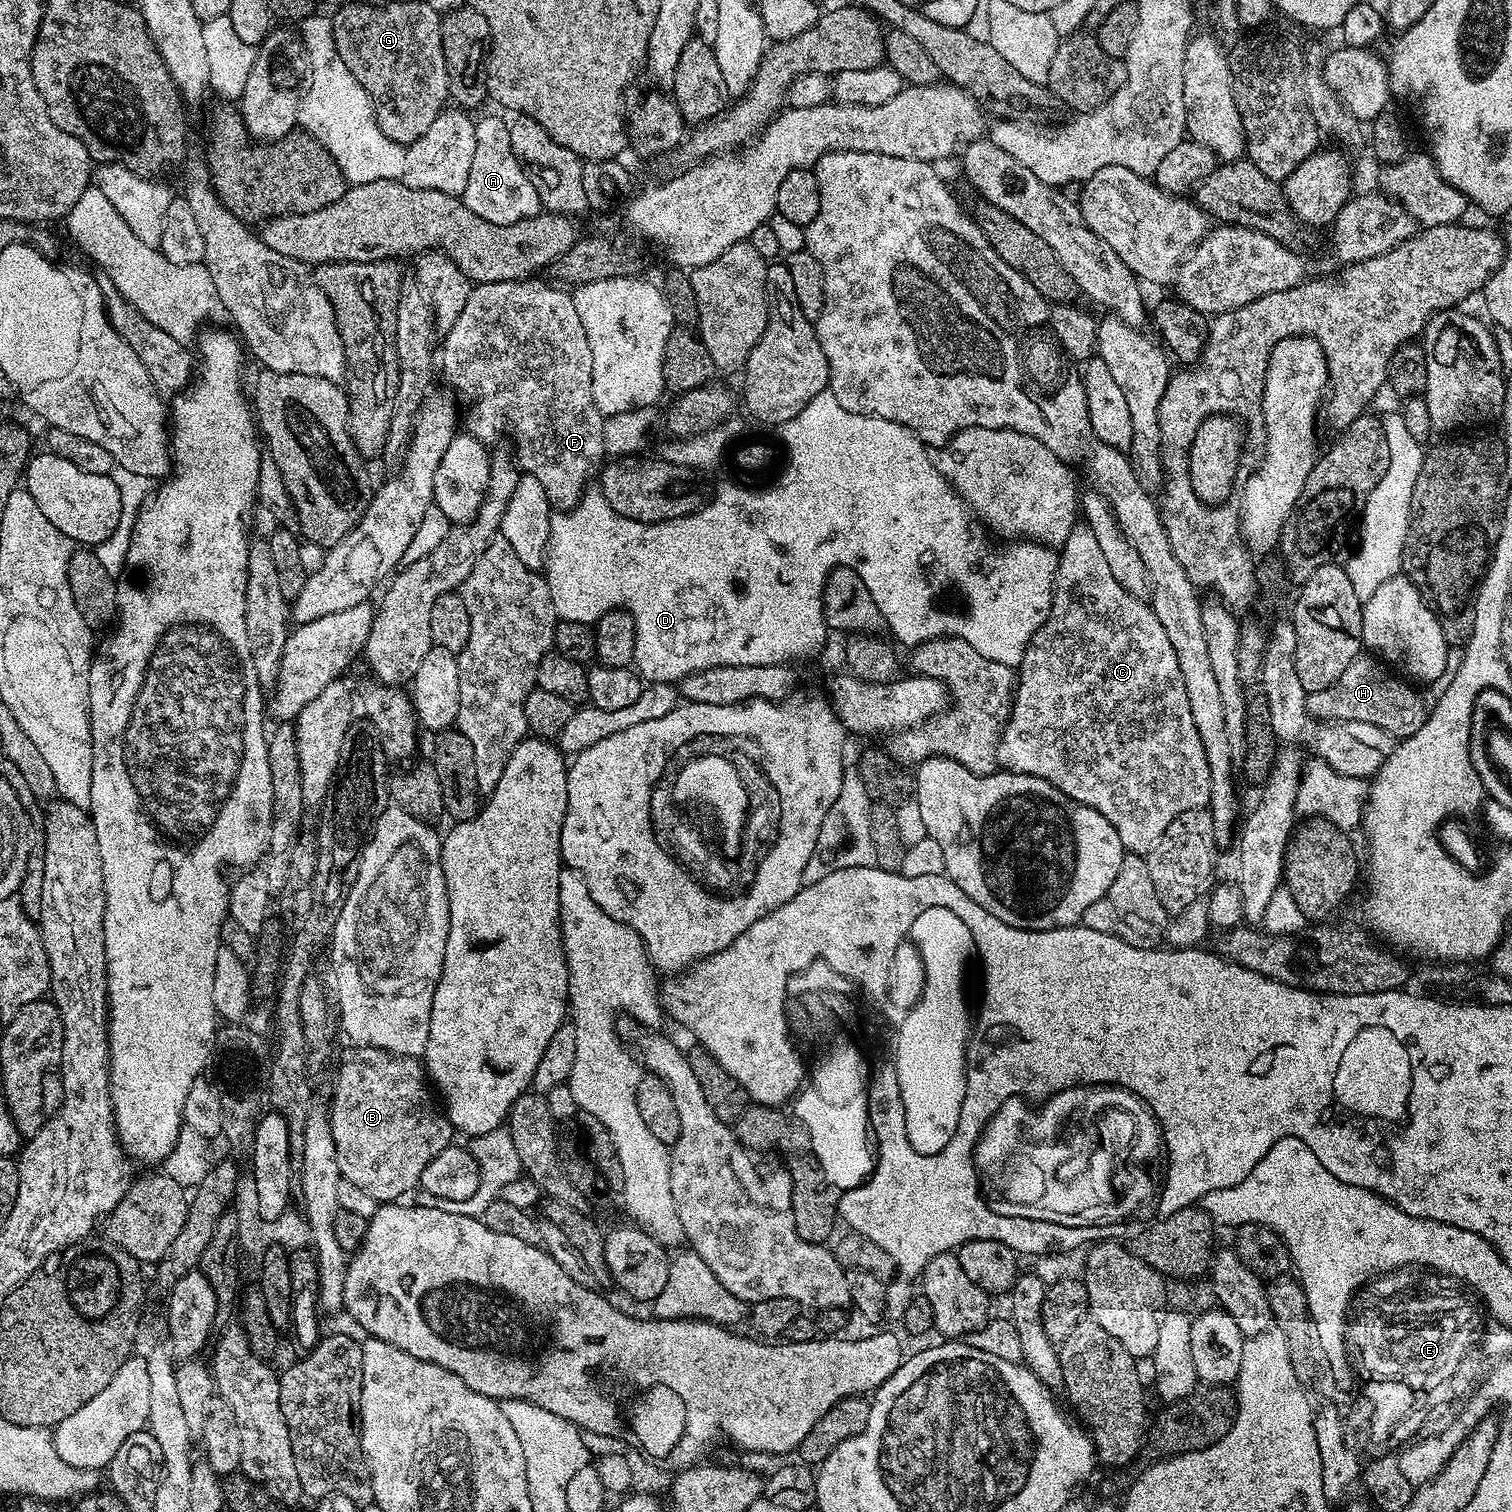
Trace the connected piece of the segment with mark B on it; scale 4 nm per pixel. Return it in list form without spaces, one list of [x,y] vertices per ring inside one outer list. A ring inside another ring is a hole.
[[[352,1046],[349,1049],[336,1068],[332,1101],[326,1104],[340,1175],[354,1182],[354,1186],[366,1190],[366,1194],[377,1202],[396,1202],[407,1197],[404,1195],[412,1187],[415,1189],[419,1185],[422,1170],[426,1170],[426,1166],[430,1166],[430,1162],[434,1162],[434,1158],[453,1143],[454,1129],[437,1101],[436,1104],[432,1101],[433,1089],[426,1079],[425,1065],[419,1059],[395,1056],[377,1048]]]

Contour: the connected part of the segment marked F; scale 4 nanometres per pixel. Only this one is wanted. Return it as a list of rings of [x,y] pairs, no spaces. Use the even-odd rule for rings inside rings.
[[[541,280],[475,285],[462,314],[443,335],[438,364],[444,367],[445,378],[472,403],[468,408],[467,435],[492,446],[503,432],[512,432],[519,471],[542,482],[553,509],[567,510],[580,503],[588,479],[592,475],[593,479],[605,463],[602,430],[606,418],[594,406],[594,354],[590,354],[590,338],[586,338],[582,318],[578,318],[572,292]]]

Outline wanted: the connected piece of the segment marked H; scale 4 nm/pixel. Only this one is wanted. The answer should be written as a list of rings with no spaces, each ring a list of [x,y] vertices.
[[[1361,654],[1342,670],[1342,678],[1334,686],[1307,693],[1306,711],[1318,720],[1370,722],[1370,726],[1386,730],[1393,738],[1403,738],[1419,730],[1426,715],[1423,698],[1411,687],[1415,688],[1389,671],[1375,655]]]

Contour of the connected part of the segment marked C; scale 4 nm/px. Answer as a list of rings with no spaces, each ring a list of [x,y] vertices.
[[[1078,522],[1072,527],[1070,538],[1066,538],[1066,542],[1059,549],[1056,561],[1056,581],[1052,587],[1052,609],[1046,618],[1046,622],[1034,634],[1034,638],[1028,644],[1028,649],[1024,651],[1022,662],[1018,665],[1016,694],[1012,697],[1012,706],[1008,713],[1008,723],[1004,725],[1004,730],[1000,734],[1000,740],[996,743],[996,762],[1005,772],[1017,772],[1018,774],[1030,774],[1038,778],[1046,778],[1046,782],[1050,782],[1050,786],[1062,790],[1062,794],[1066,794],[1074,802],[1098,810],[1098,814],[1102,814],[1102,818],[1106,818],[1106,822],[1110,822],[1110,826],[1114,826],[1114,830],[1118,830],[1118,838],[1122,838],[1122,846],[1125,853],[1128,854],[1146,854],[1149,852],[1154,846],[1154,842],[1158,842],[1158,838],[1162,838],[1162,830],[1166,830],[1166,826],[1170,826],[1170,822],[1174,822],[1174,818],[1178,818],[1178,814],[1182,814],[1182,810],[1207,808],[1212,797],[1210,766],[1206,760],[1206,750],[1202,746],[1202,738],[1198,738],[1198,726],[1194,726],[1194,717],[1190,715],[1190,701],[1186,698],[1186,682],[1182,682],[1182,670],[1178,670],[1178,657],[1174,654],[1174,646],[1170,646],[1170,638],[1166,638],[1166,630],[1162,630],[1162,622],[1158,622],[1151,603],[1145,602],[1141,597],[1130,594],[1125,588],[1118,586],[1118,578],[1114,578],[1110,565],[1108,565],[1106,558],[1102,555],[1102,549],[1098,547],[1098,541],[1094,538],[1094,530],[1090,530],[1087,524],[1083,522]]]

